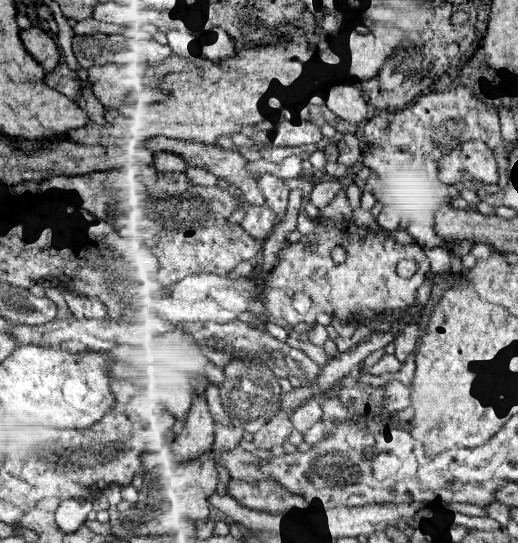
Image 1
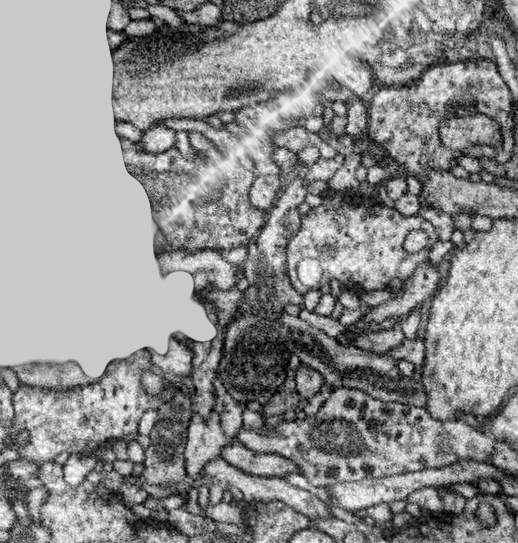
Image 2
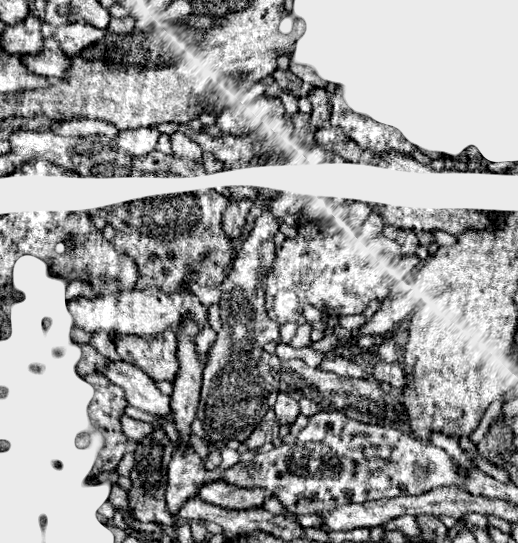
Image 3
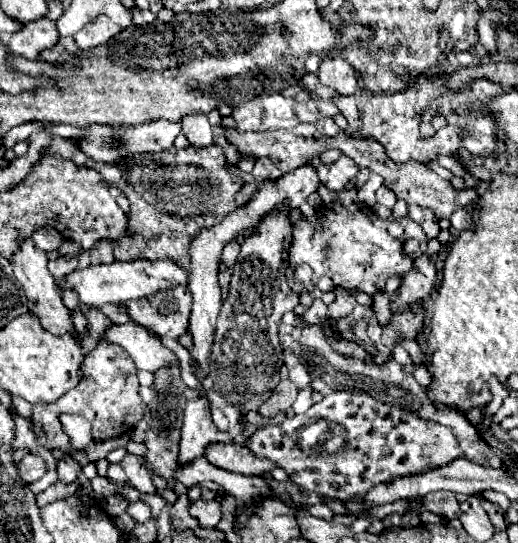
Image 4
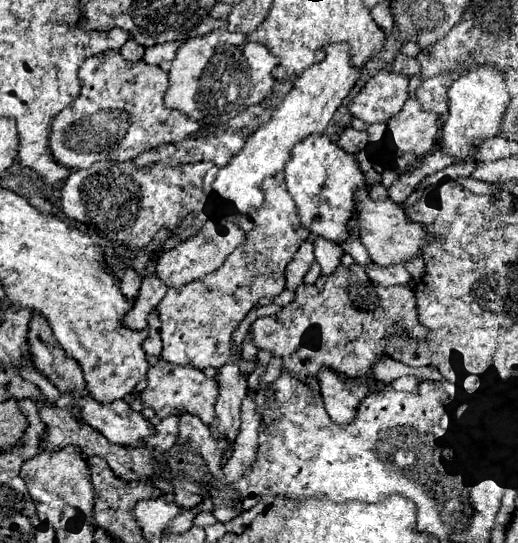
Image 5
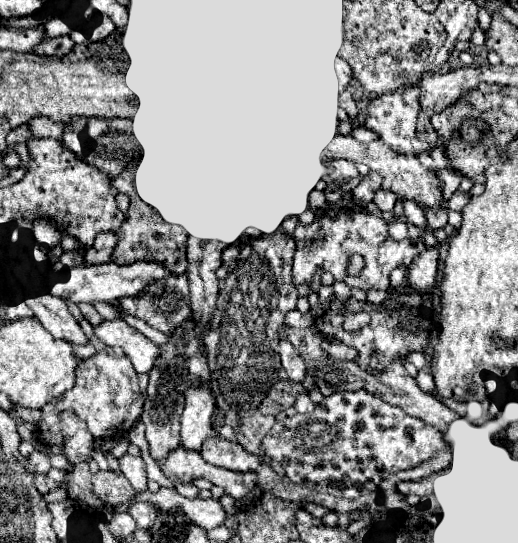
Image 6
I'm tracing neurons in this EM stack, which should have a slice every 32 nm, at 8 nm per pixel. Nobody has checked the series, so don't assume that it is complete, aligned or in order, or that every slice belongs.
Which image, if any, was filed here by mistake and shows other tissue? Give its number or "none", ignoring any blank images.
5

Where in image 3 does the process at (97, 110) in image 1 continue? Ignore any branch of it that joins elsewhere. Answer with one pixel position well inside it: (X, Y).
(53, 62)

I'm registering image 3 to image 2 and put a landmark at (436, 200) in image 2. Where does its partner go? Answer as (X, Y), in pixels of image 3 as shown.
(403, 220)

